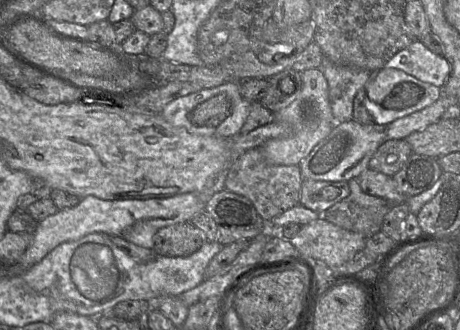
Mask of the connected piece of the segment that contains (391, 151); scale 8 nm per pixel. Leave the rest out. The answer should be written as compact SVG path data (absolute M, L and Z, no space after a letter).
M406 139L388 140L381 144L369 161L369 168L394 176L413 154Z

